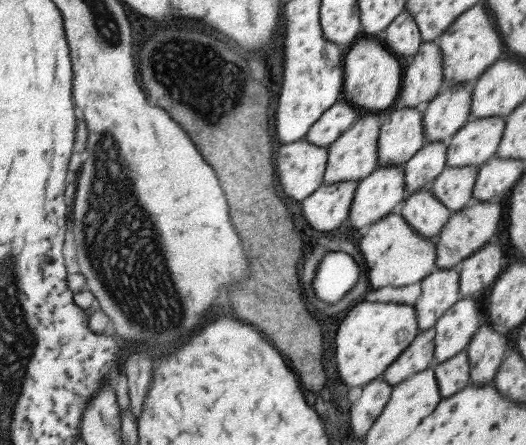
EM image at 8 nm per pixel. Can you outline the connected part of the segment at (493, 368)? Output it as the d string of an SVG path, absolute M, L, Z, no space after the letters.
M483 322L465 347L469 382L479 384L492 381L509 349L505 333L498 331L491 323Z

